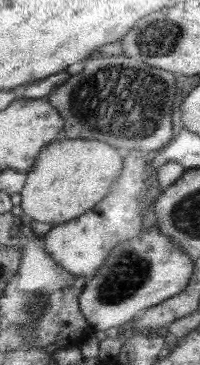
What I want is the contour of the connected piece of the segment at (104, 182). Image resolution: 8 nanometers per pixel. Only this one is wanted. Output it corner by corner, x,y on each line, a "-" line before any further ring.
63,136
53,141
40,152
35,166
27,173
26,187
21,193
19,204
23,210
23,217
28,221
32,219
53,227
78,219
109,194
111,184
115,184
119,171
122,171
122,158
123,153
120,150
97,140
77,140

